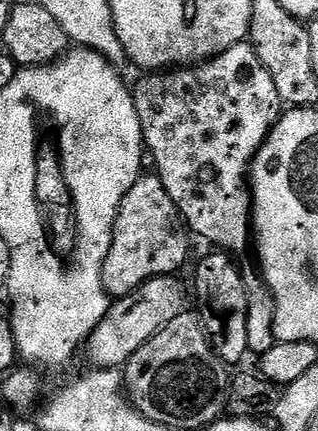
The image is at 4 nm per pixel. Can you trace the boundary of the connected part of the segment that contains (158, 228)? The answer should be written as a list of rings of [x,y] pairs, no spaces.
[[[157,175],[140,176],[133,187],[121,199],[117,219],[111,236],[109,255],[105,255],[99,278],[108,298],[118,299],[137,291],[141,283],[154,277],[169,277],[178,274],[178,269],[187,261],[188,230],[183,224],[179,209],[169,199],[169,191]]]

